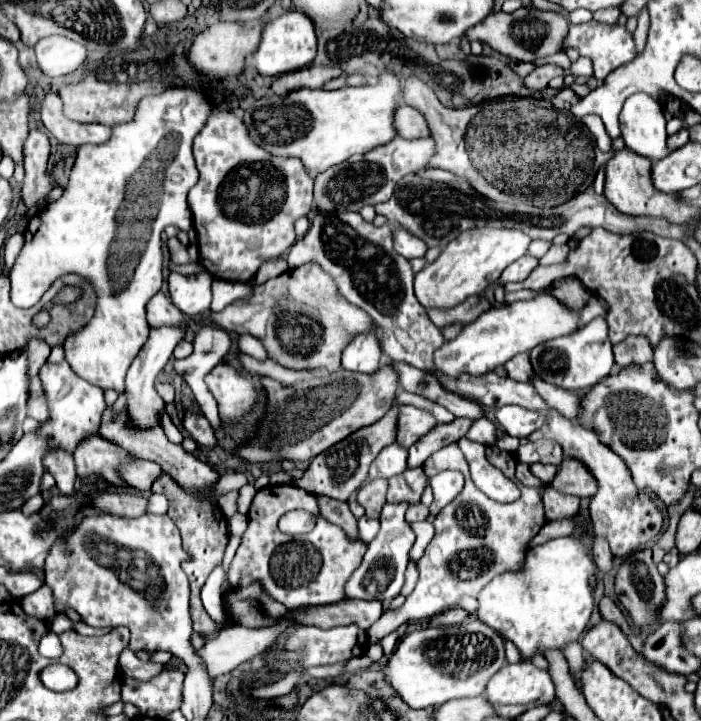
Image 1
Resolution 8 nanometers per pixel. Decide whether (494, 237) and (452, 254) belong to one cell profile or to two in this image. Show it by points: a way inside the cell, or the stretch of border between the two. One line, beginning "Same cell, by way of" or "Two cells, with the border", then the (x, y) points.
Same cell, by way of (477, 257)

